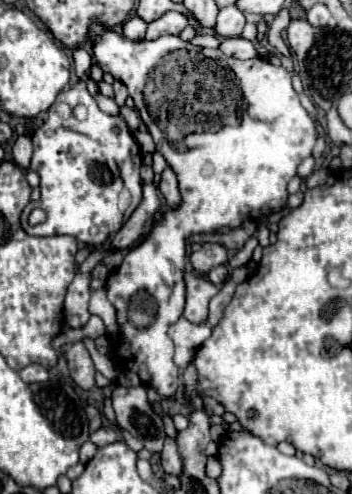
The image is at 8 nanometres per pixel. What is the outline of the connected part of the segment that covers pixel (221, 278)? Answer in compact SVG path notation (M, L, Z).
M219 265L219 267L211 269L207 277L209 277L209 281L211 281L211 283L215 283L215 285L219 287L219 285L223 285L223 283L227 281L227 277L229 277L229 269L227 269L225 265Z

